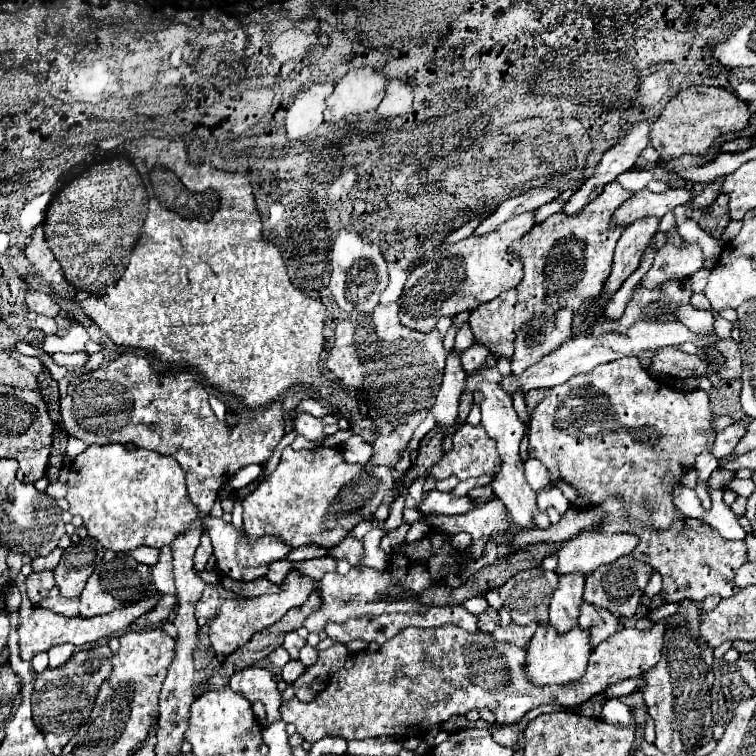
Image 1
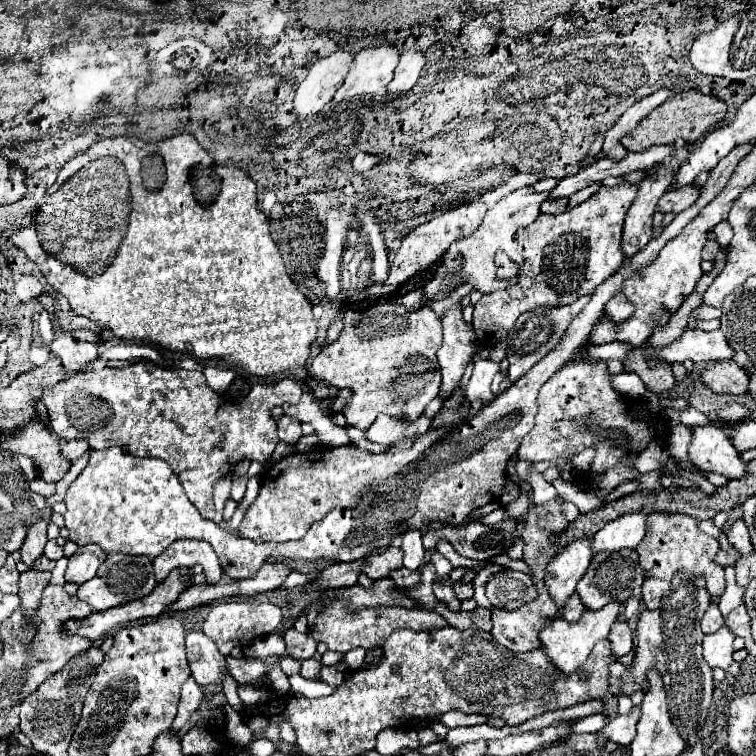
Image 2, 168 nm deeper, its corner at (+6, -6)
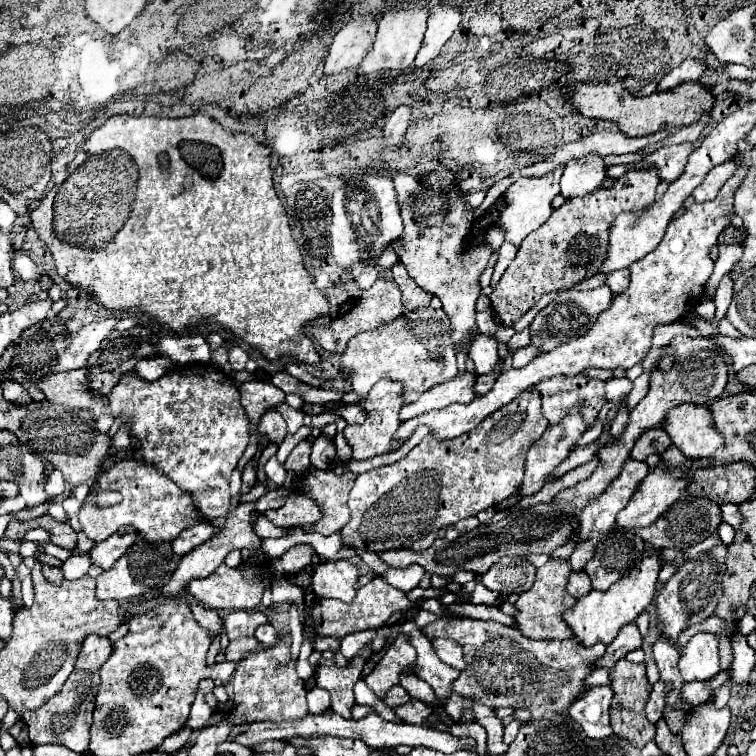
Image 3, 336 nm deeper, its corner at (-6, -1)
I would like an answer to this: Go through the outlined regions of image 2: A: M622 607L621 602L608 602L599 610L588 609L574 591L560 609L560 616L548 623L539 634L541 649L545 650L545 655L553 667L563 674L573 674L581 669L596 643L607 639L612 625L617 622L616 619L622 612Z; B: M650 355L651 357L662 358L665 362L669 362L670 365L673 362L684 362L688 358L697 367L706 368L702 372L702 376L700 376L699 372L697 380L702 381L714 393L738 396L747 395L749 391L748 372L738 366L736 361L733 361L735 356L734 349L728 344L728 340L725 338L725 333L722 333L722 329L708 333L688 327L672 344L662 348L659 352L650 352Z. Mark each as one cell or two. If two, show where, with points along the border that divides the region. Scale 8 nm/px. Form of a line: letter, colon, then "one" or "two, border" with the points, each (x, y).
A: two, border (585, 607), (574, 621), (568, 621), (560, 617)
B: two, border (732, 360), (721, 359), (719, 361), (705, 362), (702, 366)

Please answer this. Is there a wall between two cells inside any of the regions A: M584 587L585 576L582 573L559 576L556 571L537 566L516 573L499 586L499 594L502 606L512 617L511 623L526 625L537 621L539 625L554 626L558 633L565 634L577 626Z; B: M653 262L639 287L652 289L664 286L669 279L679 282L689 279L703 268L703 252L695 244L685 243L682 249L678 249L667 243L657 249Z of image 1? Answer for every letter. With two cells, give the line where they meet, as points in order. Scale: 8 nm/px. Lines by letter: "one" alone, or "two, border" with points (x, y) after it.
A: two, border (559, 576), (553, 596), (549, 602), (549, 624)
B: one

